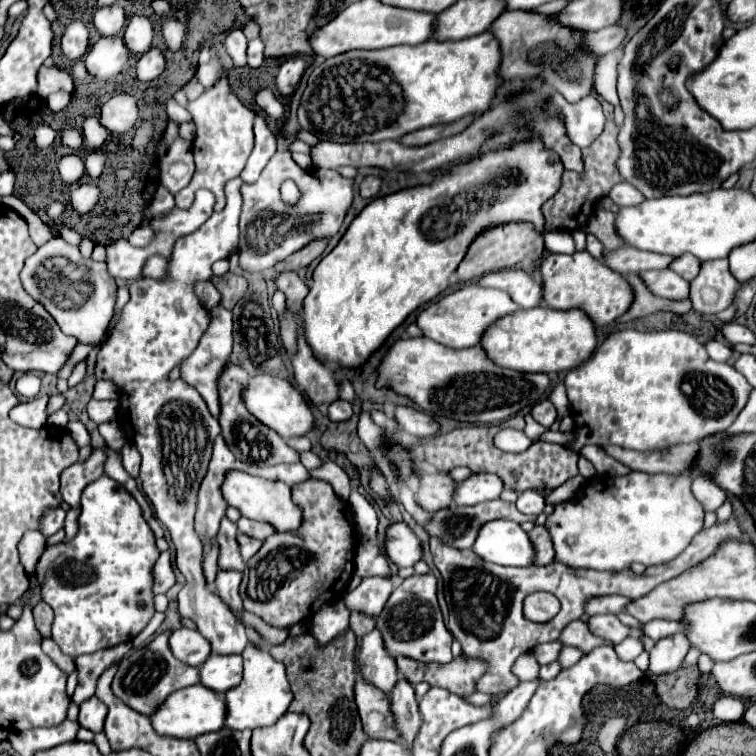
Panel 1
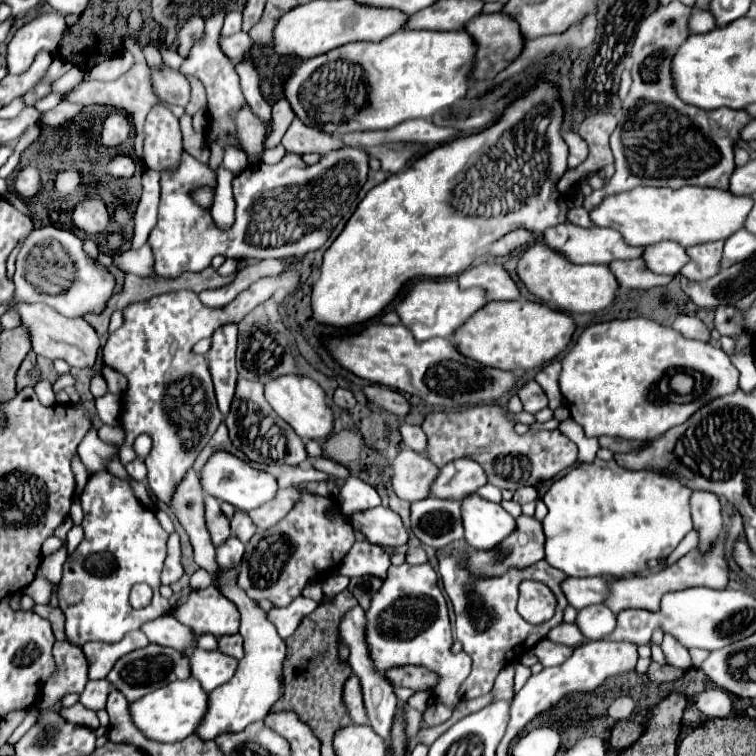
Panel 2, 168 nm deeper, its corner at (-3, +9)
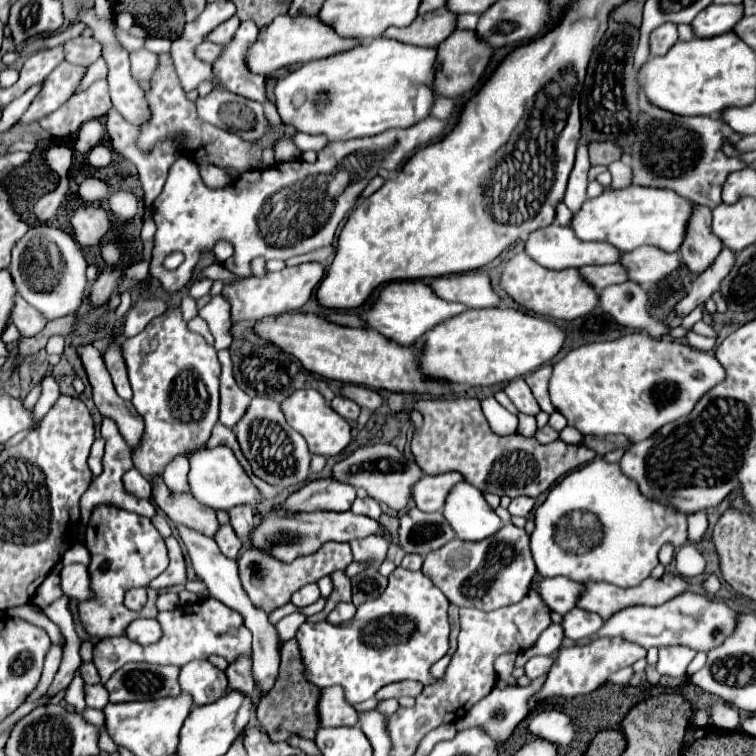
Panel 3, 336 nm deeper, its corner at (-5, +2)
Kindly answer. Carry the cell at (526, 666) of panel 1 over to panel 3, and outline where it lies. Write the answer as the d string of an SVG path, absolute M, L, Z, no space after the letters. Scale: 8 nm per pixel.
M531 684L527 688L521 686L505 686L493 688L481 702L477 702L463 718L455 722L457 730L483 726L497 742L505 742L517 724L525 718L527 698L533 694L537 686Z

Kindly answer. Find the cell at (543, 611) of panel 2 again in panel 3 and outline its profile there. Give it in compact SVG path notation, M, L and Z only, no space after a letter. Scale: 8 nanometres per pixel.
M505 524L497 534L481 542L451 540L443 548L425 556L421 568L437 588L457 606L477 606L481 610L495 610L521 602L525 598L531 578L537 574L535 562L529 550L529 534L525 528Z

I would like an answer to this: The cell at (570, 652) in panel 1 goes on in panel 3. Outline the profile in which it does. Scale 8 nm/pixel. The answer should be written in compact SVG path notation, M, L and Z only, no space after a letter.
M533 656L527 664L525 664L525 674L535 680L539 676L545 676L549 672L549 668L553 666L555 658L553 656Z

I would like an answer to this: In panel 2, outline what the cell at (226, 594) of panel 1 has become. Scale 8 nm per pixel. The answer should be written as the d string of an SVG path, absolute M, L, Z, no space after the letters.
M231 535L225 543L217 547L217 563L221 567L239 567L243 551L245 551L245 545L235 535Z

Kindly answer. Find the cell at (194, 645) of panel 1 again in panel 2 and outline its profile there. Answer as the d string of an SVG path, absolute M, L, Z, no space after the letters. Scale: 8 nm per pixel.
M161 615L157 619L145 621L141 625L141 631L147 635L151 643L179 651L187 651L187 643L191 643L191 631L187 631L187 627L173 619L173 615Z

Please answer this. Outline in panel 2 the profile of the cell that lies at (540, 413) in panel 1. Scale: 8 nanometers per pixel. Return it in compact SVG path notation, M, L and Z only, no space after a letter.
M527 381L519 389L519 399L523 403L523 411L527 413L537 413L543 407L547 407L547 397L543 395L543 389L535 381Z

